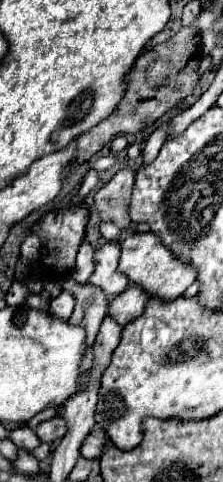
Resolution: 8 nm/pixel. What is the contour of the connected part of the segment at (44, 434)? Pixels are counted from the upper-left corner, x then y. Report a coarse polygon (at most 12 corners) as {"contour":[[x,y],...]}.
{"contour":[[63,418],[41,422],[35,432],[41,442],[55,442],[65,436]]}

